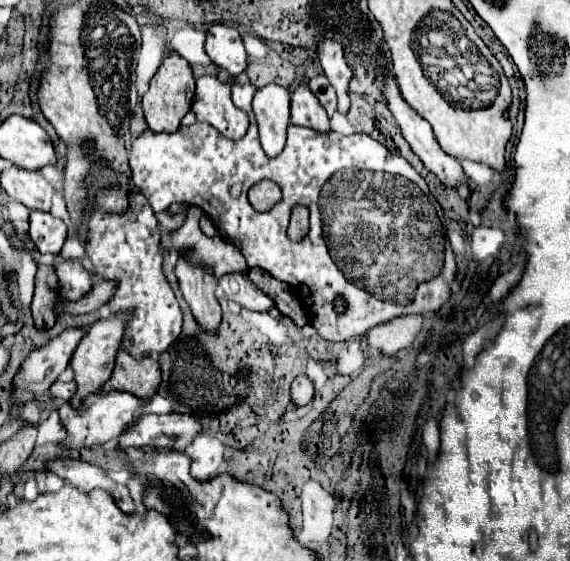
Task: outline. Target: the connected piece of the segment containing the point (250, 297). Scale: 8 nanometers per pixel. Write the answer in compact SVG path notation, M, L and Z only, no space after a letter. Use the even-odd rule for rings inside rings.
M236 273L232 277L222 277L220 285L226 293L226 297L234 303L238 303L240 307L248 309L248 311L270 311L274 309L274 301L260 291L254 291L248 283L246 277L236 277Z

